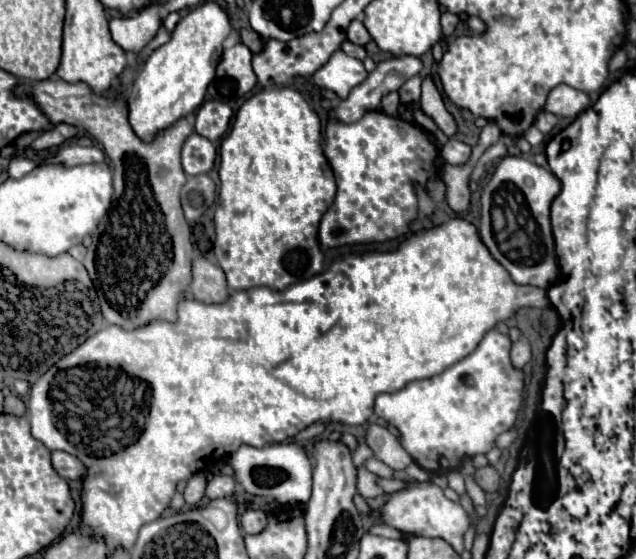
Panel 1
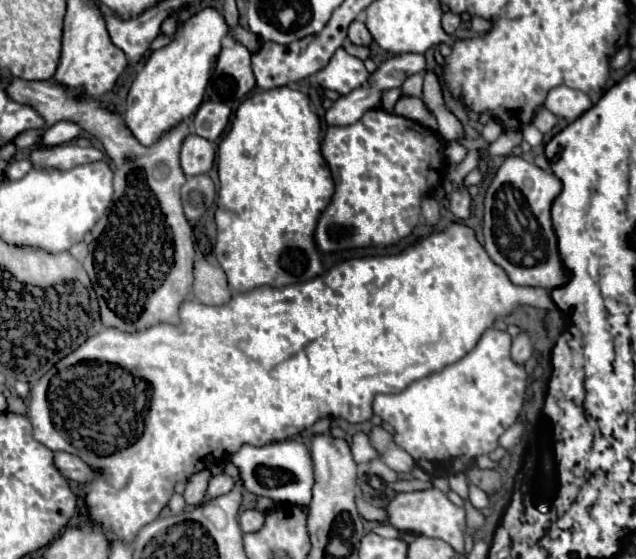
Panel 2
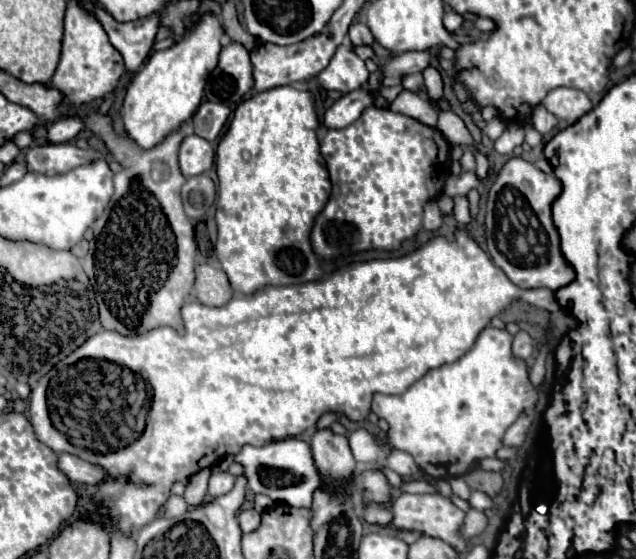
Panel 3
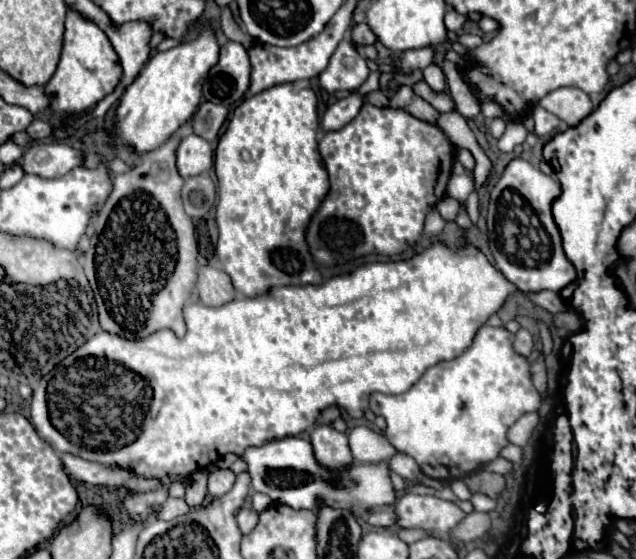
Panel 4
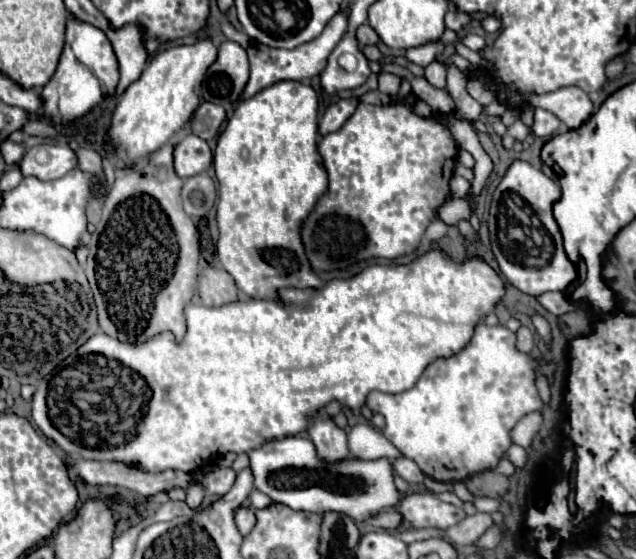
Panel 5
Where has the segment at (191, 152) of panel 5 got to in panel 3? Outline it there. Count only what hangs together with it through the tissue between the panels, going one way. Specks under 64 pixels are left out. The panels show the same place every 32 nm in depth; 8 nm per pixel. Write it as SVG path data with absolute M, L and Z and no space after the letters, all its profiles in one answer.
M190 134L182 140L180 170L186 178L210 170L212 164L214 164L214 148L208 140L204 140L196 134Z

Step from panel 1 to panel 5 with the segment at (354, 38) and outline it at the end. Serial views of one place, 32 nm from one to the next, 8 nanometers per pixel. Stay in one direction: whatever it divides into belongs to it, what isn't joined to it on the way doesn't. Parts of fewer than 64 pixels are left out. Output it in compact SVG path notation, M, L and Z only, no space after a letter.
M360 24L356 30L356 40L366 46L366 44L376 44L378 42L378 34L368 26L368 24Z

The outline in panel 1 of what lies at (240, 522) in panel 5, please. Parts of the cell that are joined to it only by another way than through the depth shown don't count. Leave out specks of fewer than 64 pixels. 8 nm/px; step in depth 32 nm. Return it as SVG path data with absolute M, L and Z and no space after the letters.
M246 510L240 518L242 530L246 534L260 534L268 522L268 516L264 510Z

